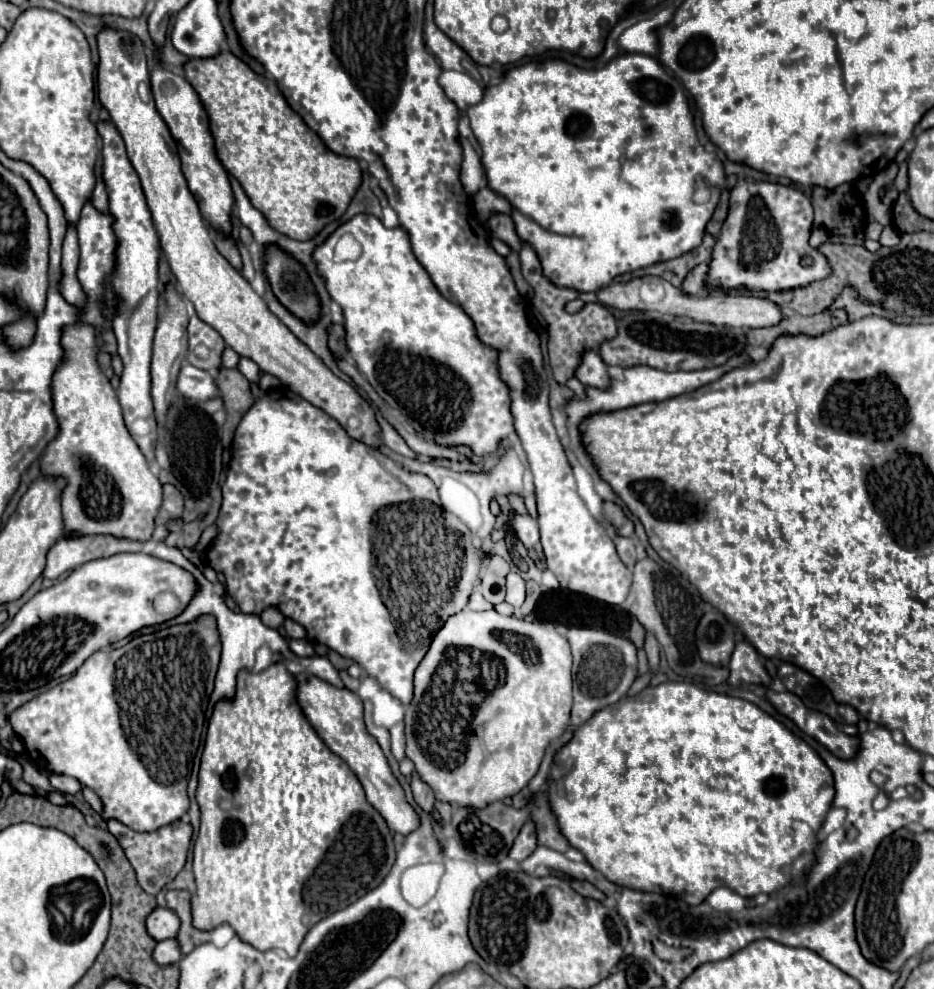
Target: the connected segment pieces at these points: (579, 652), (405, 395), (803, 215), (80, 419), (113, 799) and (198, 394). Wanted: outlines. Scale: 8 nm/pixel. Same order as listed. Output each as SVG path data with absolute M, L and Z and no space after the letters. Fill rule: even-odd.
M569 628L565 638L573 652L573 710L571 724L583 726L595 712L619 702L637 678L637 650L619 636L595 628Z
M357 214L329 234L325 242L315 246L313 262L331 298L343 308L347 348L377 394L393 408L401 410L411 424L419 424L413 426L415 430L435 438L441 446L467 444L475 454L495 452L499 440L513 432L509 388L499 378L495 362L497 352L477 338L473 320L457 304L439 294L427 270L415 258L409 234L401 226L385 228L381 220L371 214ZM345 234L360 244L361 255L354 260L333 262L337 240Z
M741 180L735 184L731 190L731 200L729 200L729 216L721 228L721 234L717 238L717 244L713 248L713 258L709 264L709 286L727 286L727 288L747 288L747 290L789 290L789 288L799 288L807 286L815 280L827 278L831 268L819 250L811 248L807 244L809 234L811 234L811 224L813 224L813 206L809 202L809 196L791 188L791 186L781 186L773 182L751 182L751 180ZM809 256L813 260L811 266L803 266L801 258Z
M71 326L71 328L65 328L63 332L63 338L61 338L61 344L63 344L63 350L65 350L65 362L57 368L55 376L53 376L53 410L55 410L55 416L59 420L59 434L57 438L45 448L41 460L39 460L39 468L41 468L41 476L49 476L49 478L63 478L67 484L63 486L61 490L61 512L63 512L63 536L69 538L69 536L93 536L93 534L111 534L115 538L127 538L127 540L133 540L133 542L147 542L151 540L153 536L153 530L155 530L155 518L159 516L159 510L161 510L161 502L163 502L163 486L159 482L159 478L151 472L143 452L139 452L139 446L135 444L135 440L131 440L131 434L127 432L127 426L123 424L123 414L121 414L121 408L119 408L119 402L117 402L117 394L115 390L111 388L109 380L105 378L105 374L101 372L97 360L95 360L95 330L93 326Z
M203 616L195 624L171 626L169 644L165 644L167 640L155 642L155 654L153 640L153 634L135 636L123 648L95 652L73 678L35 696L9 716L13 732L21 736L37 768L77 778L101 798L103 820L115 818L135 832L155 832L157 828L179 820L189 808L187 778L203 742L207 726L205 712L209 708L213 680L221 658L221 642L211 616Z
M191 364L181 368L179 380L177 380L177 390L181 396L185 396L187 400L193 400L193 402L203 402L203 400L215 398L219 394L211 374L203 372Z

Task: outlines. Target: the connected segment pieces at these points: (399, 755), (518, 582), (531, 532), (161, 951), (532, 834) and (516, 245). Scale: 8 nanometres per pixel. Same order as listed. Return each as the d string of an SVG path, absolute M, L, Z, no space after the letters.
M399 722L397 726L393 726L391 730L391 752L397 760L405 758L405 740L403 740L403 724Z
M507 574L507 598L505 602L509 602L513 608L517 604L517 598L525 600L525 580L519 574Z
M525 514L525 516L515 516L515 530L517 530L517 536L519 536L519 540L523 542L523 546L527 548L527 550L535 550L539 544L541 544L541 536L539 536L539 526L537 526L537 522L529 516L529 514Z
M175 938L157 942L157 946L155 946L155 950L153 950L153 960L155 960L155 964L159 964L159 966L169 966L169 964L181 960L179 944L175 942Z
M527 820L511 848L511 858L513 860L525 860L527 856L531 856L531 852L537 848L537 826L533 820Z
M491 214L489 220L487 220L487 228L489 228L491 236L501 238L505 244L511 244L513 250L521 248L521 240L519 240L519 236L515 232L511 216L507 216L507 214Z

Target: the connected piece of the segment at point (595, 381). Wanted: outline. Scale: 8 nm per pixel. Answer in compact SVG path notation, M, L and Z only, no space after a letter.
M585 350L581 356L581 362L575 370L575 376L581 380L585 386L597 386L597 388L607 388L609 384L609 374L605 368L605 362L595 350Z

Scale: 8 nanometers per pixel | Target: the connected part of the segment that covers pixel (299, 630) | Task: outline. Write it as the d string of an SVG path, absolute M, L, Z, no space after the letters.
M287 618L287 620L285 620L285 624L283 624L283 628L287 630L287 636L289 636L289 638L305 638L305 636L307 636L307 632L305 632L305 628L303 628L301 624L297 624L297 622L293 622L291 618Z

